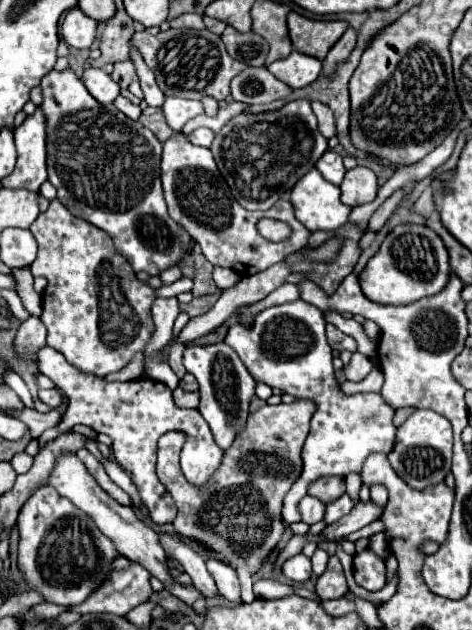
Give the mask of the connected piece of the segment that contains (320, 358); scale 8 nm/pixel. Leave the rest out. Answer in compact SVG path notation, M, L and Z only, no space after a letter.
M301 299L273 305L261 311L251 327L229 327L225 343L239 355L255 381L279 387L295 399L309 399L317 407L301 451L303 471L283 499L281 515L285 523L299 521L297 503L307 493L307 485L313 479L323 475L347 477L349 473L361 473L371 453L389 453L393 449L397 437L397 427L393 425L395 409L389 407L379 393L345 395L341 391L333 369L333 350L325 337L325 317L315 305Z

